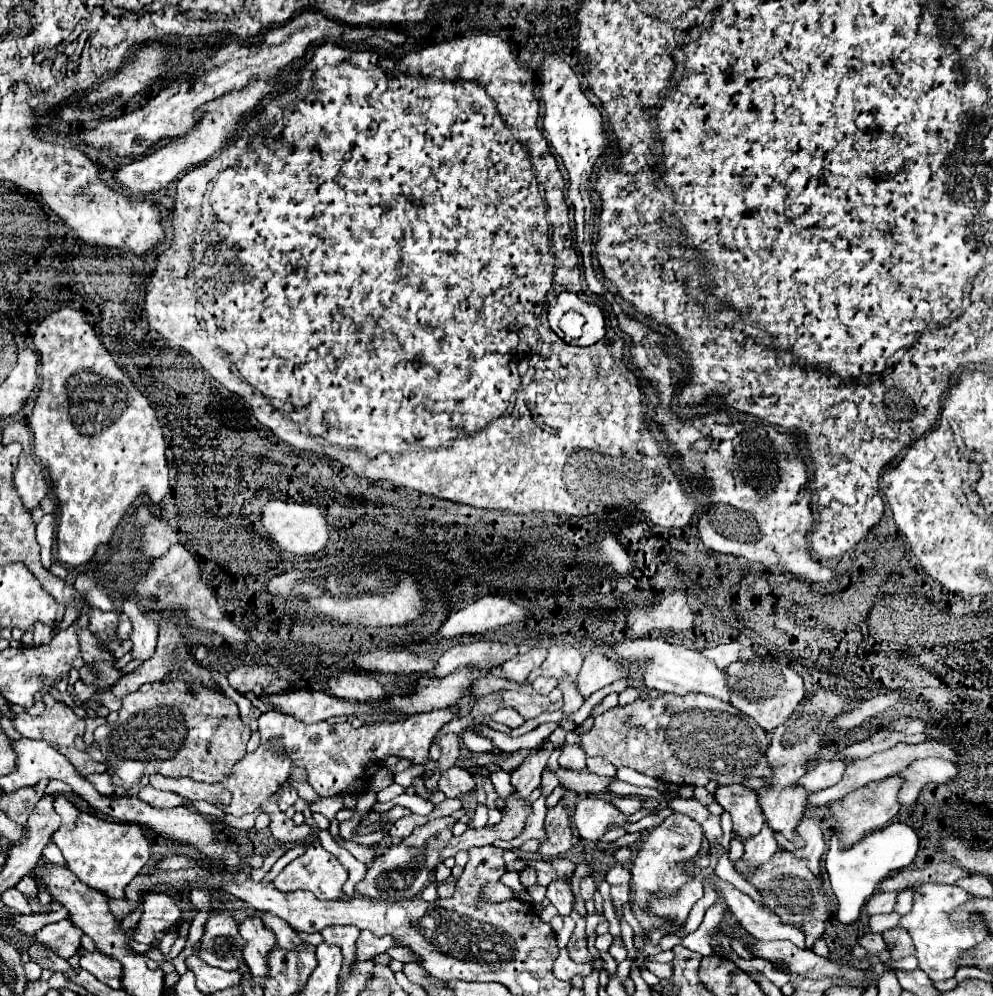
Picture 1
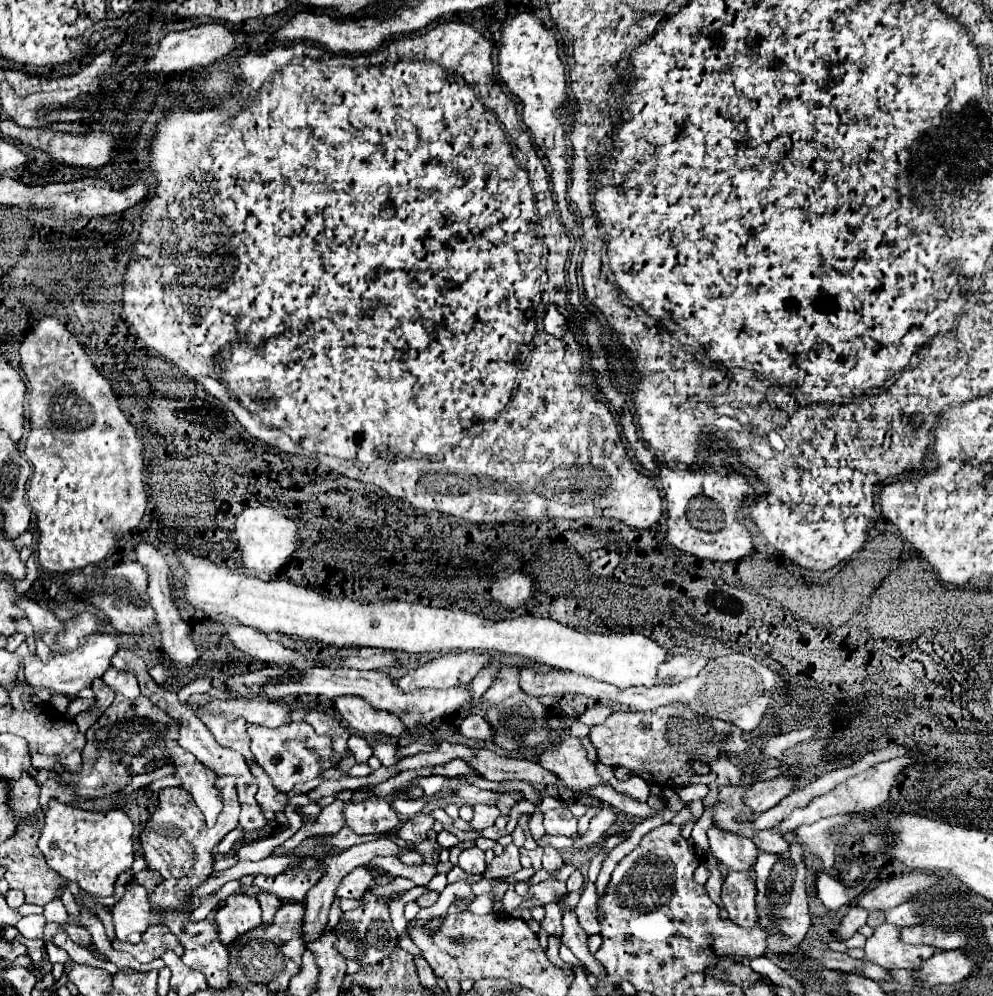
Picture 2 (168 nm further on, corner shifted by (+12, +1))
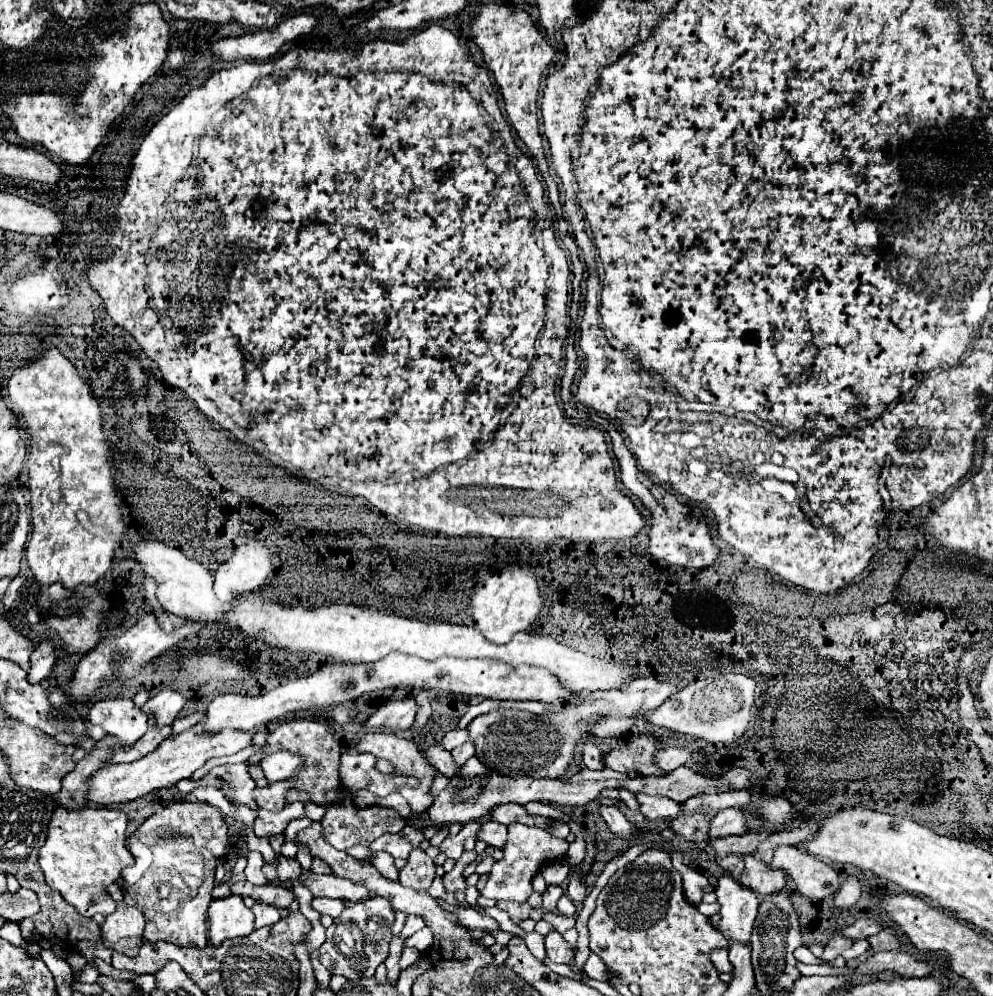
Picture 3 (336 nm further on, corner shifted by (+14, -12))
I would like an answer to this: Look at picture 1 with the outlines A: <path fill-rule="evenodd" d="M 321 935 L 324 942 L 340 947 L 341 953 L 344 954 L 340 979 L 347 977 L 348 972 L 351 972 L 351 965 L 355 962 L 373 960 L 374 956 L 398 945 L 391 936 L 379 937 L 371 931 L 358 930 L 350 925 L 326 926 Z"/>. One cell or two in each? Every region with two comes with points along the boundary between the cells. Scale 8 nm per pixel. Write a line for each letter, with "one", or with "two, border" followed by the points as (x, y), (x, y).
A: two, border (361, 930), (354, 944), (355, 961)

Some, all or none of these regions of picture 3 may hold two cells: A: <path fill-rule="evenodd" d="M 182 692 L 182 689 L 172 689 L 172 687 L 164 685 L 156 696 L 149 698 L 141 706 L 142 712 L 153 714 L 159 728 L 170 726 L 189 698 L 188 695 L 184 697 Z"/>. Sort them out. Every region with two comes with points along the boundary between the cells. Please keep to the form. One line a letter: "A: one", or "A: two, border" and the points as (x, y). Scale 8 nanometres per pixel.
A: one

